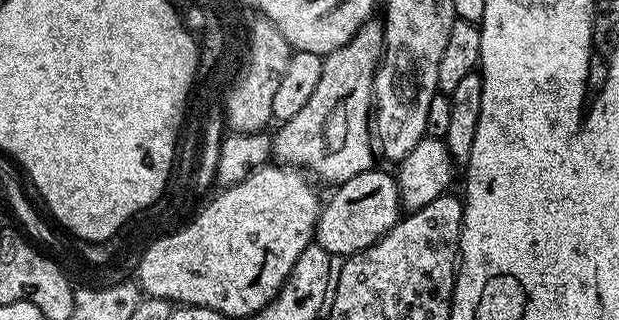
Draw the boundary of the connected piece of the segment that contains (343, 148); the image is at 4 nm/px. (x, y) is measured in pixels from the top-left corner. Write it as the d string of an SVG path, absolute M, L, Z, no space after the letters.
M380 18L369 19L358 29L355 37L347 41L339 49L323 58L323 74L319 77L319 85L315 93L311 93L311 101L303 105L295 117L284 120L281 127L272 136L272 158L278 164L296 167L310 176L322 179L325 183L340 185L351 181L351 177L359 177L359 173L374 170L373 155L375 156L375 140L371 130L371 116L373 113L373 78L377 67L381 63L381 55L385 51L385 28Z

